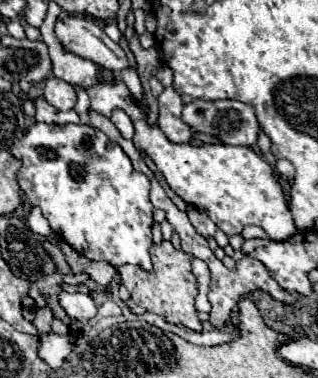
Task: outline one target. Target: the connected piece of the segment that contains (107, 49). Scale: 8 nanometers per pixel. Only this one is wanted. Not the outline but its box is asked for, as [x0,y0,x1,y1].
[55,17,127,73]

